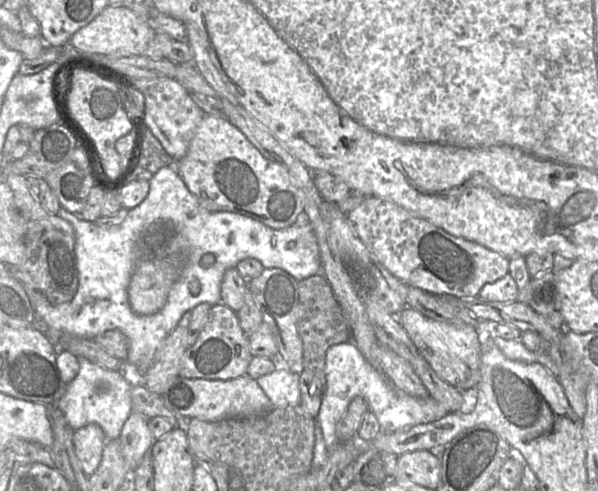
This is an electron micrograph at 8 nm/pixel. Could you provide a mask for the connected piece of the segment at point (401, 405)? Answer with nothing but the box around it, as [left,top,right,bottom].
[316,342,450,452]

